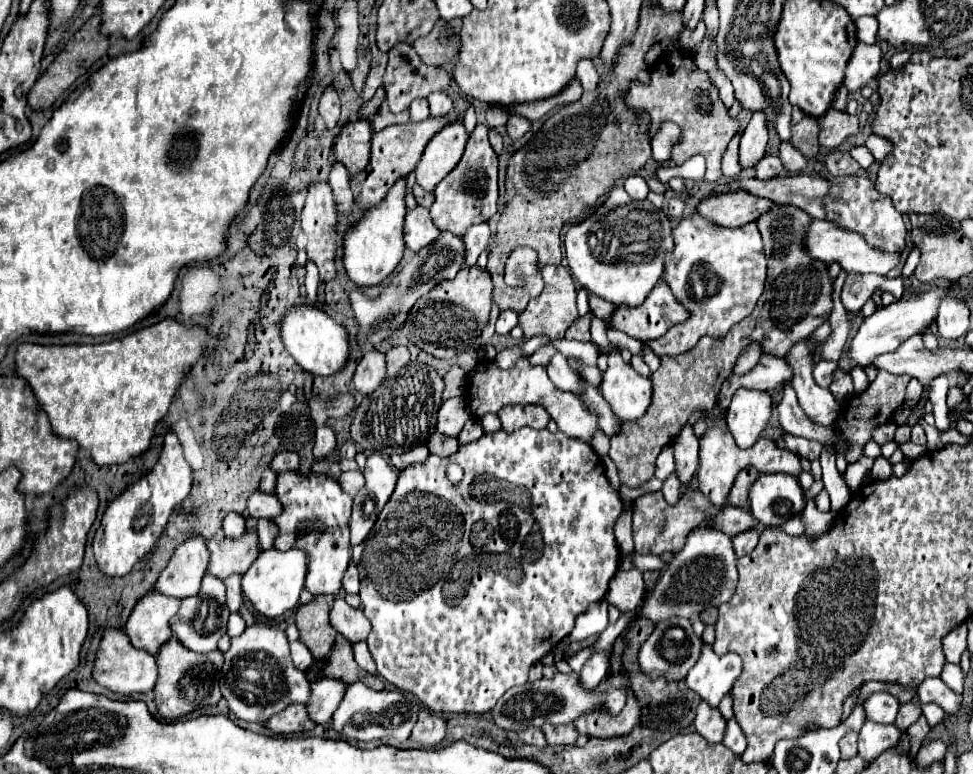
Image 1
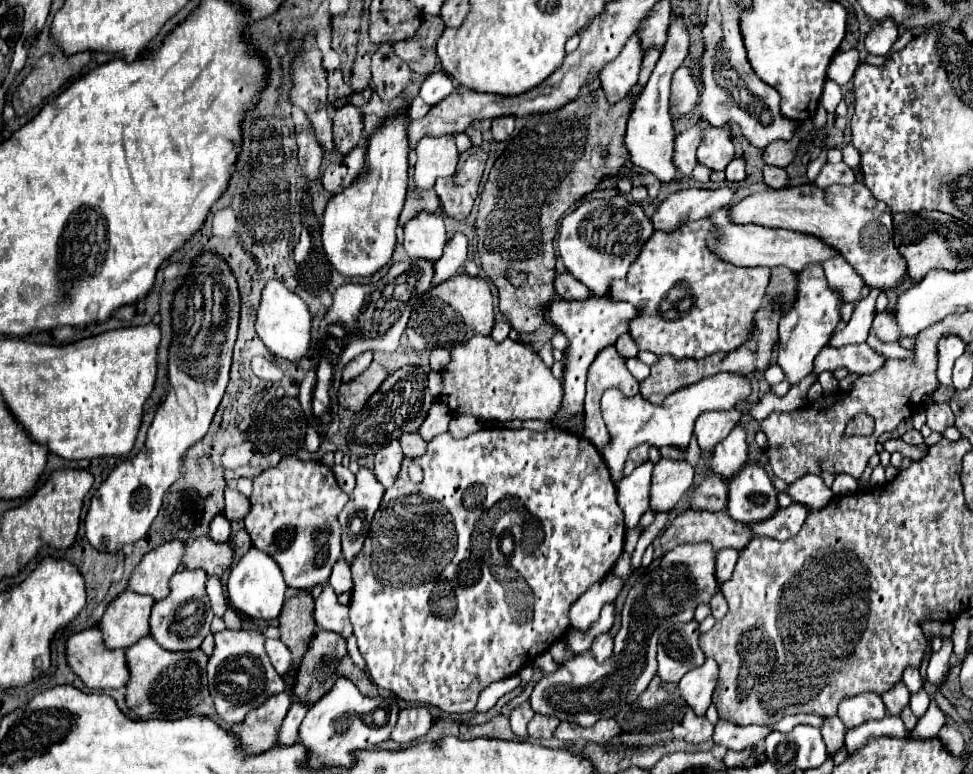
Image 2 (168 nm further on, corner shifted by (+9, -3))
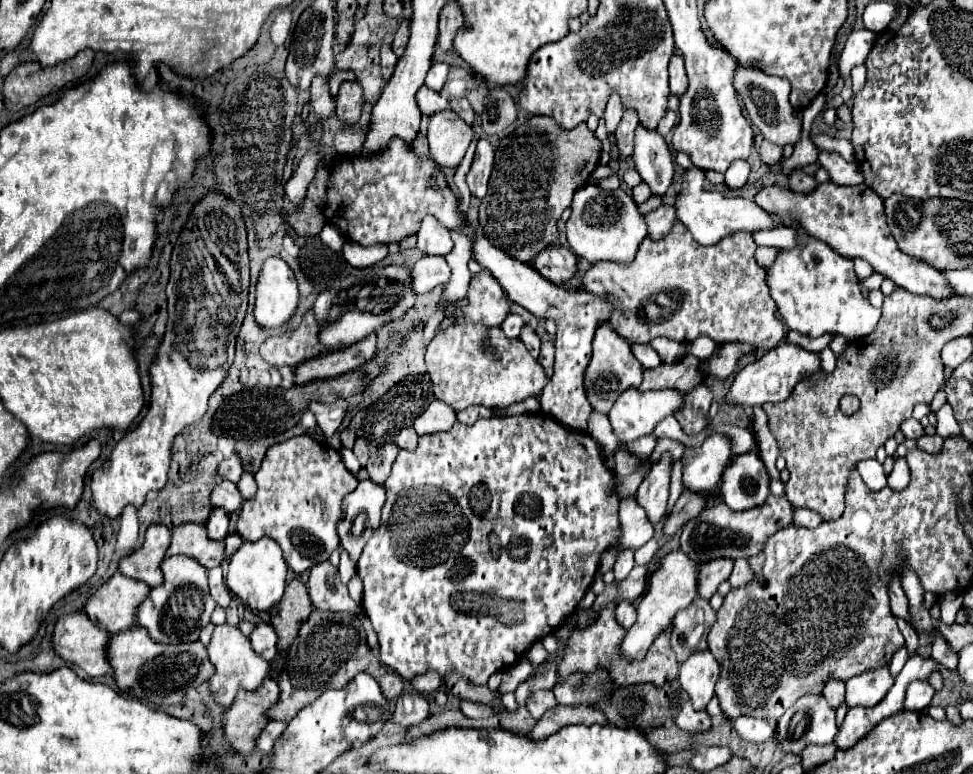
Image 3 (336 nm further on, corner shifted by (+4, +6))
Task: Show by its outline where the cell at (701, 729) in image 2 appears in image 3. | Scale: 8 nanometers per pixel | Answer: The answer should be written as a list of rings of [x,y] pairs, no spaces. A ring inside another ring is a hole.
[[[683,705],[679,717],[675,723],[689,733],[699,733],[699,731],[709,731],[711,729],[711,717],[707,711],[695,711],[691,705]]]

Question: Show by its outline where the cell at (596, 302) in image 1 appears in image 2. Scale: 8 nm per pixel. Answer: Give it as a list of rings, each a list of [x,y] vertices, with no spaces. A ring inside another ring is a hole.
[[[570,272],[556,274],[554,290],[560,298],[566,298],[566,300],[586,300],[586,298],[590,298],[590,290],[580,280],[576,280]]]

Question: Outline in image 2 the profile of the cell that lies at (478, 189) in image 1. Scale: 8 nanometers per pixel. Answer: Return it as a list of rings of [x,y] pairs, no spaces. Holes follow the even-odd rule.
[[[472,146],[464,154],[470,154],[466,158],[466,162],[452,176],[438,178],[436,186],[434,186],[446,214],[456,220],[462,220],[470,214],[472,204],[474,204],[478,190],[480,190],[484,164],[488,158],[486,152],[478,146]]]

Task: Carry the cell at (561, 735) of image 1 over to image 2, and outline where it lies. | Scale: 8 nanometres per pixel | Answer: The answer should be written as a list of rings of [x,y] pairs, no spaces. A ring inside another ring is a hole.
[[[536,714],[536,716],[530,720],[530,724],[528,724],[528,732],[530,732],[532,738],[544,738],[544,740],[548,740],[548,738],[552,738],[552,732],[554,732],[554,728],[556,728],[558,724],[560,724],[560,720],[554,718],[554,716]]]

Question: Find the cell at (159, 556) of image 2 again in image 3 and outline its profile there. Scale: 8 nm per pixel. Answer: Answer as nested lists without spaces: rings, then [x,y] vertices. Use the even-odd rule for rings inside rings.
[[[151,525],[145,533],[145,543],[131,555],[119,561],[119,571],[131,579],[143,581],[149,587],[163,583],[163,571],[159,571],[171,545],[171,531],[165,525]]]

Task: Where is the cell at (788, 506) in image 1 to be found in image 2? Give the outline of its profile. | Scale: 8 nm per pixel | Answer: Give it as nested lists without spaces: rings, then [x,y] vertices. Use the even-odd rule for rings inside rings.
[[[750,464],[730,480],[726,512],[736,522],[756,524],[770,518],[778,510],[776,496],[778,492],[764,468]]]

